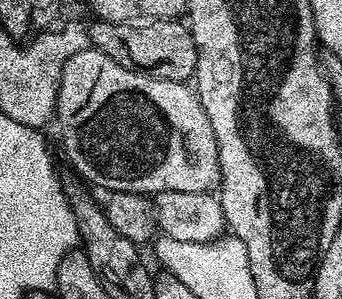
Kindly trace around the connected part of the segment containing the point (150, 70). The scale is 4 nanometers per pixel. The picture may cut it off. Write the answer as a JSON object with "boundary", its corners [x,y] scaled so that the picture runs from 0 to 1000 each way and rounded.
{"boundary":[[[281,64],[260,94],[260,147],[295,181],[319,181],[330,207],[430,254],[474,268],[547,274],[567,258],[576,167],[556,90],[523,67],[447,67],[389,80],[345,80]]]}

